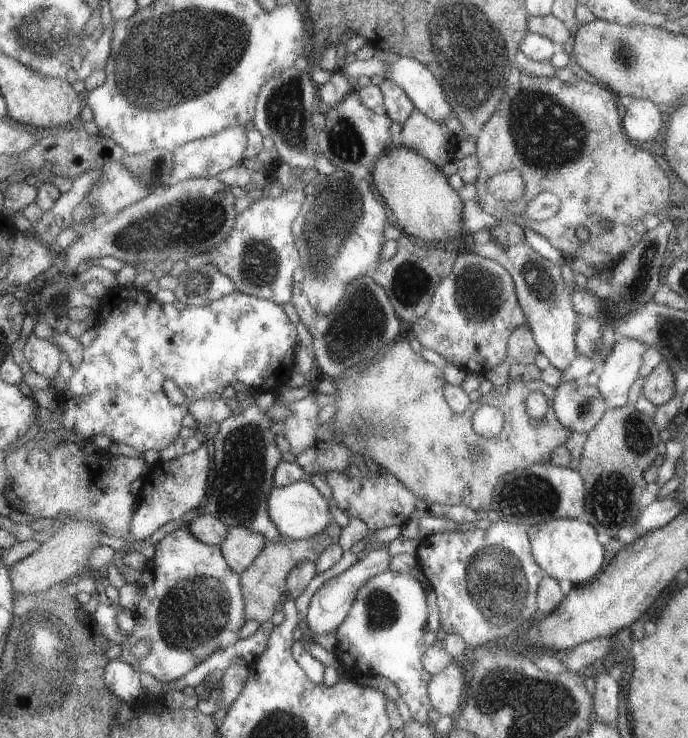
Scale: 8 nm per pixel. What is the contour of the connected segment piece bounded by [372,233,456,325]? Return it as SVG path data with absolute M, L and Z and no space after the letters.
M404 234L397 239L398 251L379 268L372 272L372 277L387 290L389 300L397 314L412 325L430 310L435 291L446 276L451 274L455 264L455 252L435 246L421 246L413 242L411 235Z

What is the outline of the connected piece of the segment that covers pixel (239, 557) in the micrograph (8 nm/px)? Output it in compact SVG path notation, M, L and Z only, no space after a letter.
M246 525L231 527L230 535L220 544L227 564L235 572L243 574L266 550L269 540L266 536Z

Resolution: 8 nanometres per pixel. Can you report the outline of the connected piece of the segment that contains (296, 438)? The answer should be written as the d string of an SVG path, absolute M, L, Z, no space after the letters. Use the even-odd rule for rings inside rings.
M316 392L307 398L285 406L289 409L289 416L282 422L284 424L284 438L290 444L290 452L304 450L307 446L316 445L315 430L321 425L317 414L321 408Z

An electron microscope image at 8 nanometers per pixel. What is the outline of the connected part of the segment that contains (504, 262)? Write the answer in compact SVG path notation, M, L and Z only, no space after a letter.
M491 239L483 244L467 240L461 245L461 250L491 259L510 273L517 290L518 304L525 312L525 323L529 326L529 332L539 352L547 358L553 368L563 370L578 355L575 346L577 312L571 304L571 291L574 286L563 282L560 266L541 257L527 242L503 247Z

